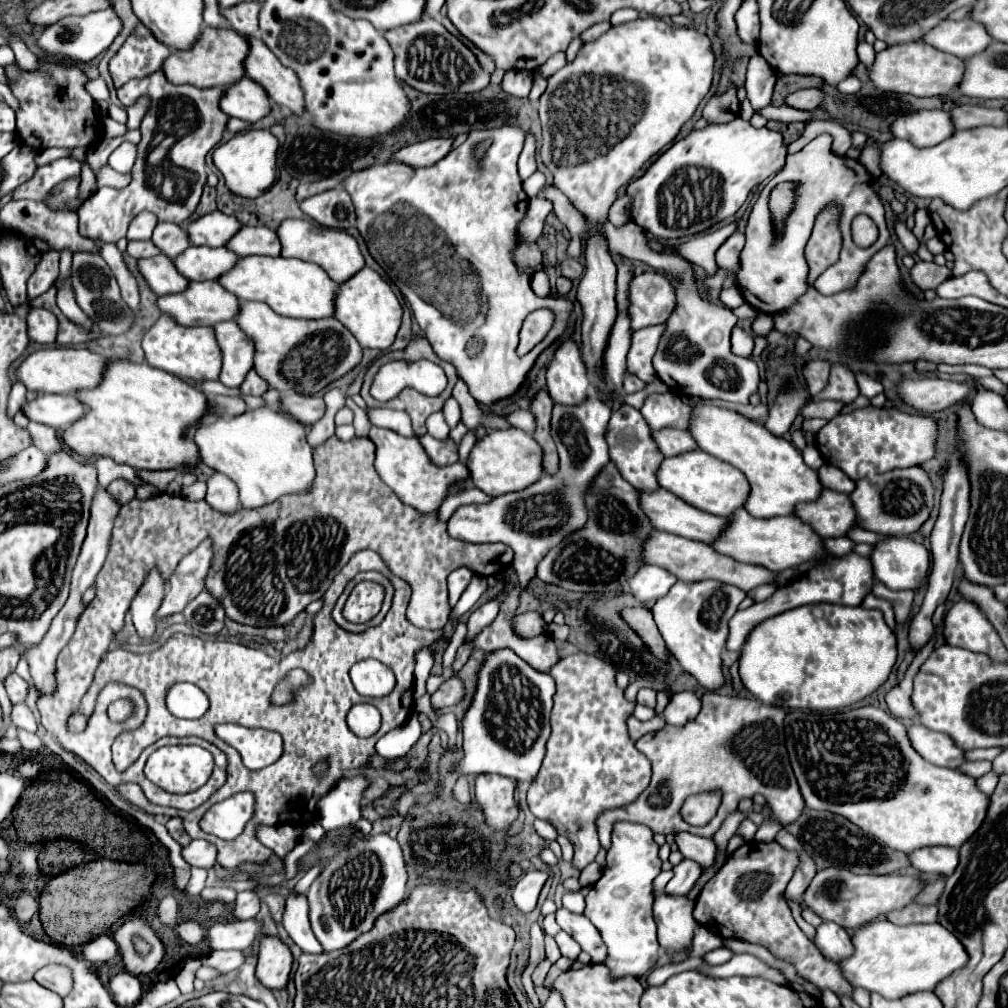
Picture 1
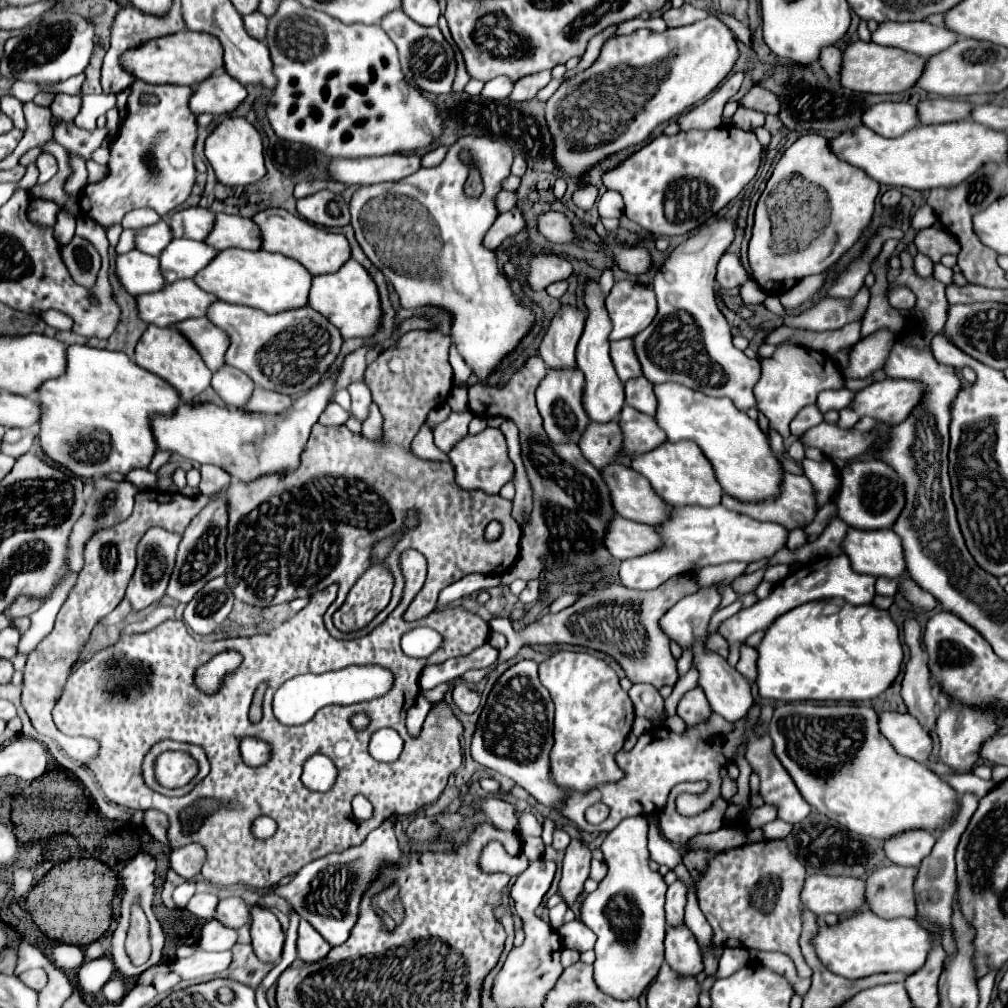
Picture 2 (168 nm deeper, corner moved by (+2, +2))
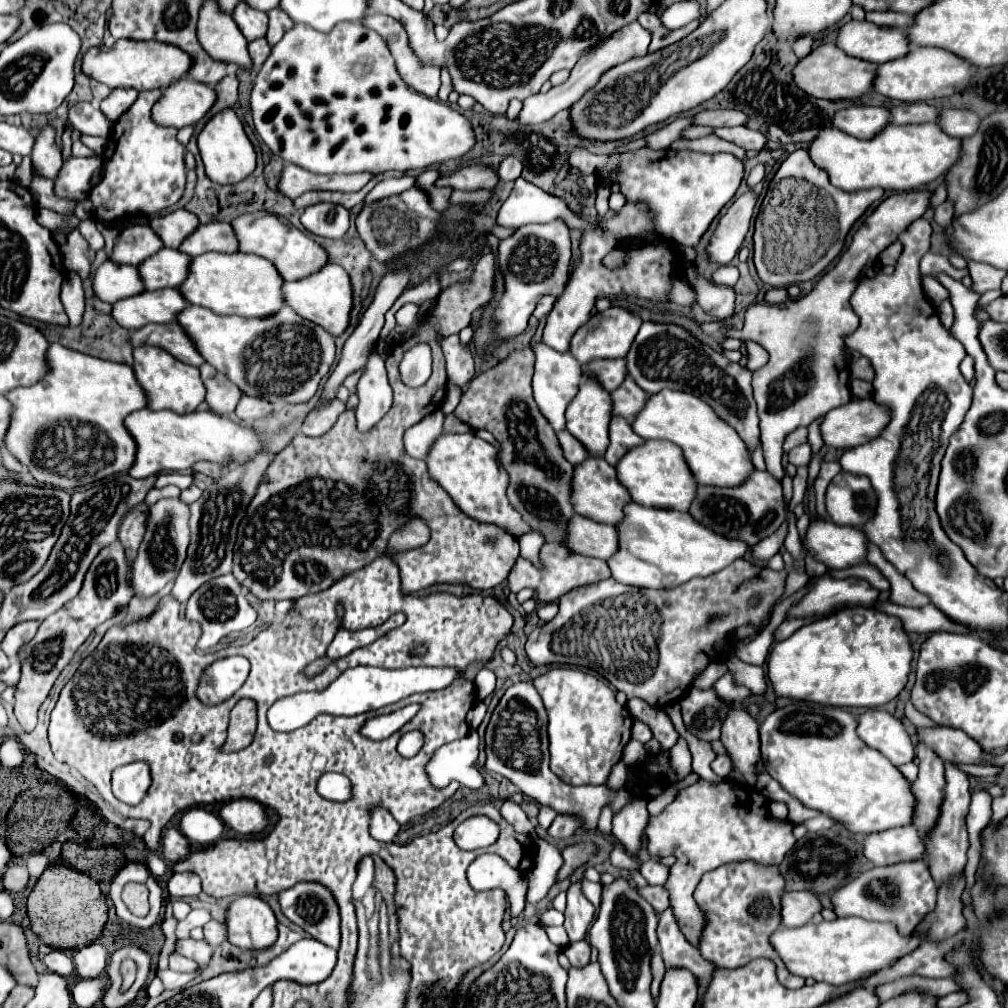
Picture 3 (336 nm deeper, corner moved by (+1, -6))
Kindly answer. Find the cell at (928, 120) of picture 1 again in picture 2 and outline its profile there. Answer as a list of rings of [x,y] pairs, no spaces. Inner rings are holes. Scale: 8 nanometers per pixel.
[[[904,101],[878,103],[866,109],[866,113],[862,113],[862,125],[866,125],[868,129],[872,129],[882,137],[900,137],[902,133],[916,127],[918,123],[920,121],[914,105]]]

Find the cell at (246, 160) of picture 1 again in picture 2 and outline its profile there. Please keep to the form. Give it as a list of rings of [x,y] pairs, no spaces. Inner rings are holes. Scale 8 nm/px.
[[[226,117],[212,129],[212,133],[206,139],[206,159],[210,161],[218,181],[224,185],[244,187],[266,175],[262,137],[244,117]]]

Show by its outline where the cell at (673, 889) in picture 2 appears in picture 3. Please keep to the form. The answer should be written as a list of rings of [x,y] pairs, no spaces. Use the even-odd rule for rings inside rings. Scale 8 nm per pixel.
[[[673,907],[665,909],[659,919],[659,947],[661,955],[665,959],[667,967],[687,967],[701,979],[701,989],[711,983],[713,973],[717,971],[717,965],[713,961],[703,959],[699,949],[689,943],[689,939],[683,935],[679,923],[675,921]]]

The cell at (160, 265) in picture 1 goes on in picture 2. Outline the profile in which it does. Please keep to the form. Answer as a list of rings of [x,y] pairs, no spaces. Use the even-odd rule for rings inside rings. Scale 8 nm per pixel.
[[[136,249],[118,255],[114,261],[114,271],[118,281],[130,295],[152,293],[166,285],[158,269],[158,257],[144,255]]]

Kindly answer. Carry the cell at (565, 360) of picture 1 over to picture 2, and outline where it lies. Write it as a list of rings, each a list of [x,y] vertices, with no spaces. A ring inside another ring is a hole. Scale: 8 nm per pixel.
[[[562,305],[556,317],[550,321],[546,335],[540,343],[540,357],[546,367],[552,369],[574,369],[576,367],[576,345],[584,331],[586,313],[572,307]]]

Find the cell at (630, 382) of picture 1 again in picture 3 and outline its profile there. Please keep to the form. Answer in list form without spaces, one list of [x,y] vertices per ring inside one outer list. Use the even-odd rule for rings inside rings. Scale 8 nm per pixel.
[[[663,389],[649,397],[643,413],[631,421],[637,435],[643,439],[665,439],[679,445],[685,453],[691,473],[701,485],[711,487],[739,487],[755,471],[751,463],[751,451],[739,433],[727,425],[705,401],[691,393]]]

